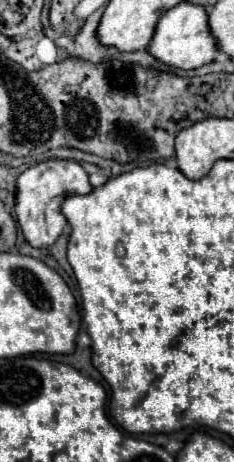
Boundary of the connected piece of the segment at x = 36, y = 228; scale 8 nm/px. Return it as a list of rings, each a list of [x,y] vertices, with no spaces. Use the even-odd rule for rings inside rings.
[[[48,160],[30,166],[18,176],[16,182],[16,216],[24,232],[24,238],[34,248],[48,248],[56,242],[66,226],[66,218],[60,212],[60,204],[66,194],[88,194],[92,190],[86,170],[74,160]]]

